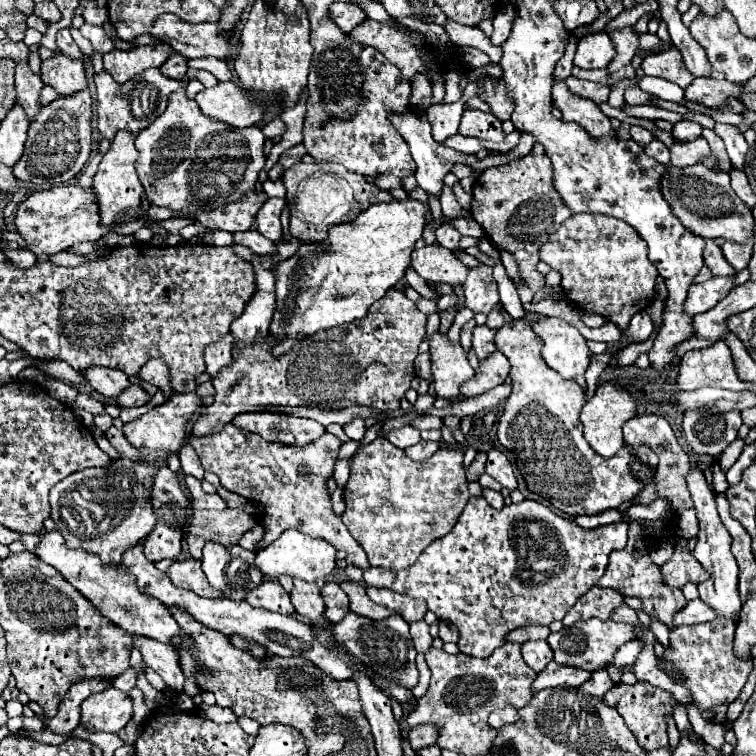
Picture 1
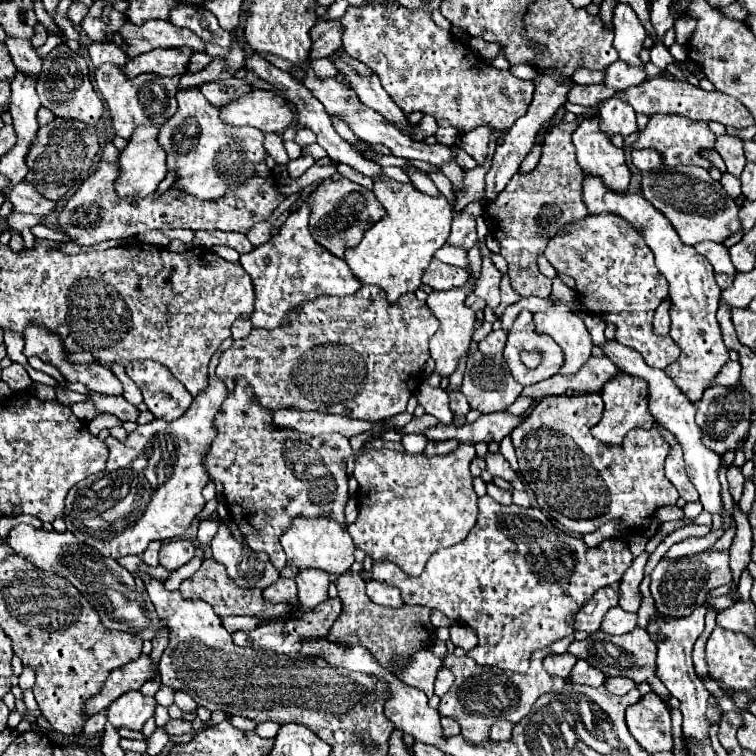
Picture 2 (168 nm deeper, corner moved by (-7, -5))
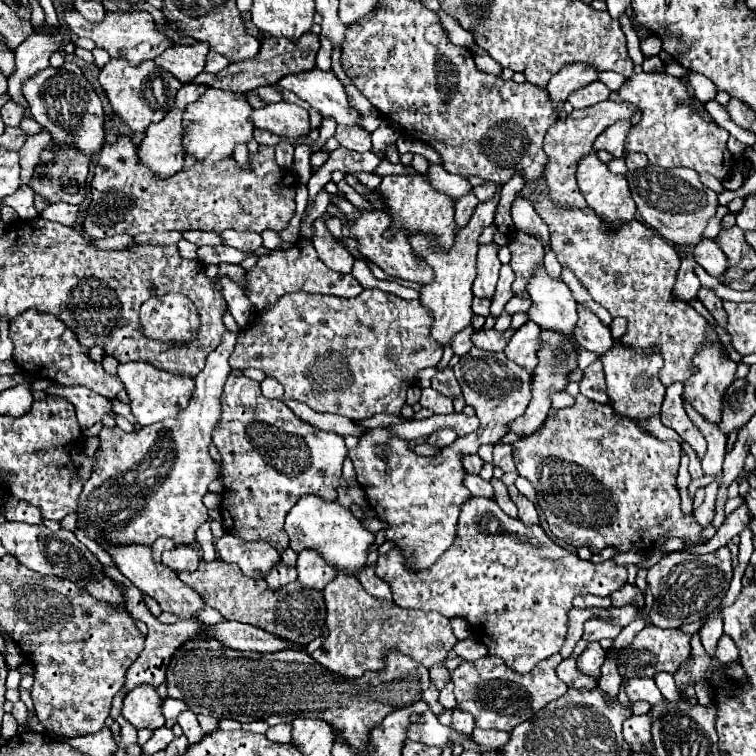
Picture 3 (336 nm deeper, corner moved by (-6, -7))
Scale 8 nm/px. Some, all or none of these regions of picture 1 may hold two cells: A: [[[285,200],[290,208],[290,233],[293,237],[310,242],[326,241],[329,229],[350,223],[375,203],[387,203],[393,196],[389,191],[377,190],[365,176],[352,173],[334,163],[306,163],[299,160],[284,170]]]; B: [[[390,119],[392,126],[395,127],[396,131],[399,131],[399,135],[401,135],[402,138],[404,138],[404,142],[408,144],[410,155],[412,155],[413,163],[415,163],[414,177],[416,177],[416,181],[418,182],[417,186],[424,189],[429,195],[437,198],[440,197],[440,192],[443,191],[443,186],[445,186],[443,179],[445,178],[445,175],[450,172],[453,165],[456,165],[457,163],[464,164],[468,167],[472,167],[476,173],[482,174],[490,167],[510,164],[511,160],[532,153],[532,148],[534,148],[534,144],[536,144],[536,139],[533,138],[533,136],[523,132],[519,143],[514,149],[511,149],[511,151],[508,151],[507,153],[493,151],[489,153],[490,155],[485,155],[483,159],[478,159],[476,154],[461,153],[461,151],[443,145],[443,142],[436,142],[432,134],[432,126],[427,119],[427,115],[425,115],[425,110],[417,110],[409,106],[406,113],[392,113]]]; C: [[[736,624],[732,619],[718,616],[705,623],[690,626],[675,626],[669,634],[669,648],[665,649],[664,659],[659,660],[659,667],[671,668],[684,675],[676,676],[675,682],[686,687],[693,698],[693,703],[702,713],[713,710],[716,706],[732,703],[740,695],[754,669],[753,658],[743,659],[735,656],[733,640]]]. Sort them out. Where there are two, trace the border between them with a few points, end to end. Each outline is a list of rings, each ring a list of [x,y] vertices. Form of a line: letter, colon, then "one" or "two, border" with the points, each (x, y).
A: one
B: one
C: one

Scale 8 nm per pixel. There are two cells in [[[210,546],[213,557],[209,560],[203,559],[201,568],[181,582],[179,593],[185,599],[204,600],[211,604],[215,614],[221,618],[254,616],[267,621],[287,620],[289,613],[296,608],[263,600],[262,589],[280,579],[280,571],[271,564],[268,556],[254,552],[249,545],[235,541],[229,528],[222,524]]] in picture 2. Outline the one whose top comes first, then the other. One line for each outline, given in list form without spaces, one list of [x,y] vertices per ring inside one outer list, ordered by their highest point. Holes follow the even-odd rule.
[[[220,525],[210,546],[212,558],[226,569],[232,583],[240,588],[265,589],[280,579],[280,571],[268,556],[235,541],[227,526]]]
[[[203,559],[201,568],[195,574],[189,576],[181,582],[179,593],[185,599],[204,600],[211,604],[217,616],[222,617],[240,617],[254,616],[267,621],[287,620],[289,613],[296,608],[291,605],[272,604],[263,600],[262,589],[259,588],[240,588],[232,583],[226,569],[219,562],[211,559]]]

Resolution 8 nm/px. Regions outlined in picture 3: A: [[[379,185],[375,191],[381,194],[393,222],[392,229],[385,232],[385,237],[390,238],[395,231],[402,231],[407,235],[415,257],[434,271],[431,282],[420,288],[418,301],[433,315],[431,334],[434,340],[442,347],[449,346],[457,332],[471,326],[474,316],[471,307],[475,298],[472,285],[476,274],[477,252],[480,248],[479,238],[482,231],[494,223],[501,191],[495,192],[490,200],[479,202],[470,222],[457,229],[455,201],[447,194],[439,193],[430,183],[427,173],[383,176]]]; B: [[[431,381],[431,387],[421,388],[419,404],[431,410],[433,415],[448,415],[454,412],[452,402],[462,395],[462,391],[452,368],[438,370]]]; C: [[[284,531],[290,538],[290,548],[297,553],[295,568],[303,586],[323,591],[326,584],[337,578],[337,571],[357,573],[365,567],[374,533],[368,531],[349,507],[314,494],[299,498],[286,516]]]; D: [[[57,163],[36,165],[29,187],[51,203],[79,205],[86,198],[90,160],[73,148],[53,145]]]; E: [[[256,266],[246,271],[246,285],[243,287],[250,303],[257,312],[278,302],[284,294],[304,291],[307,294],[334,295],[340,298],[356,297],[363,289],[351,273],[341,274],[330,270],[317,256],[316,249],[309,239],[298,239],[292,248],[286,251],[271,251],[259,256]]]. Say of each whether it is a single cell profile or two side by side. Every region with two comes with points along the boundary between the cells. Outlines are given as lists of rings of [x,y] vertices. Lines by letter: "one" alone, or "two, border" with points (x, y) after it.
A: two, border (457, 229), (448, 248), (440, 247), (436, 240), (426, 233), (416, 232), (407, 235)
B: two, border (430, 387), (443, 393), (452, 401)
C: two, border (297, 553), (302, 549), (313, 548), (337, 570)
D: one
E: one

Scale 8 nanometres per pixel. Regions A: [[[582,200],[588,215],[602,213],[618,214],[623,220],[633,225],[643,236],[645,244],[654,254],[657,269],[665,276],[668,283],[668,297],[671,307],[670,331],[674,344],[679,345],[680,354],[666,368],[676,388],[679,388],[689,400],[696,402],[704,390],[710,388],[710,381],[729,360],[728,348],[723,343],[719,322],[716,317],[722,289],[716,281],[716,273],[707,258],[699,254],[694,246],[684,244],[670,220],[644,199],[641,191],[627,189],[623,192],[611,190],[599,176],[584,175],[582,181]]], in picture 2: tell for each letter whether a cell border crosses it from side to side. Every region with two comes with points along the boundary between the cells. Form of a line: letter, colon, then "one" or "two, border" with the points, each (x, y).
A: one

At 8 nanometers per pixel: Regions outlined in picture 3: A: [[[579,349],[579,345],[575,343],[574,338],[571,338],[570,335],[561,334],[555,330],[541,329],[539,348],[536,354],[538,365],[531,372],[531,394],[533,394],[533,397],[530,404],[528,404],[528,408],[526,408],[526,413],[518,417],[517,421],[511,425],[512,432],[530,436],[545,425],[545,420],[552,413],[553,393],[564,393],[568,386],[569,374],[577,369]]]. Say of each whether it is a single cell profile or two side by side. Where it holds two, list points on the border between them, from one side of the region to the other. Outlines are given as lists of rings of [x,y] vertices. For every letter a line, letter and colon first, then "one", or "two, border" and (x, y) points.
A: one

